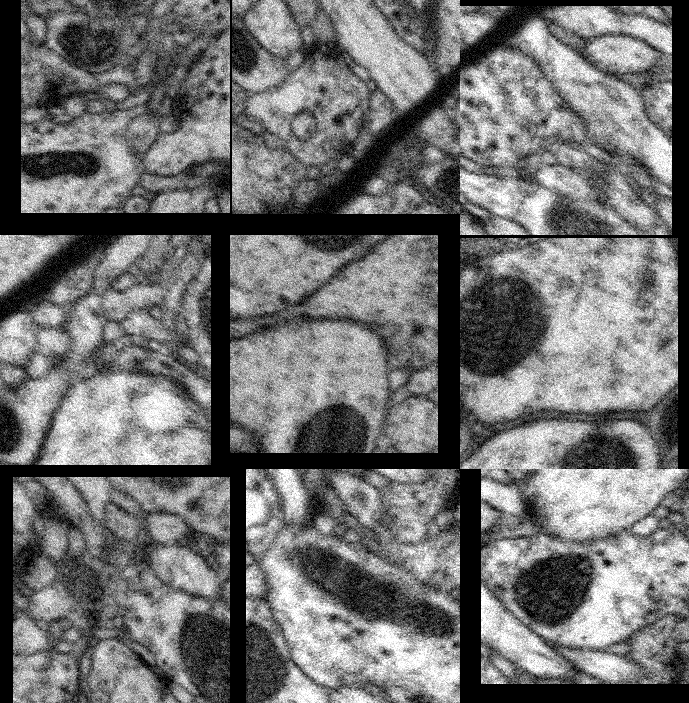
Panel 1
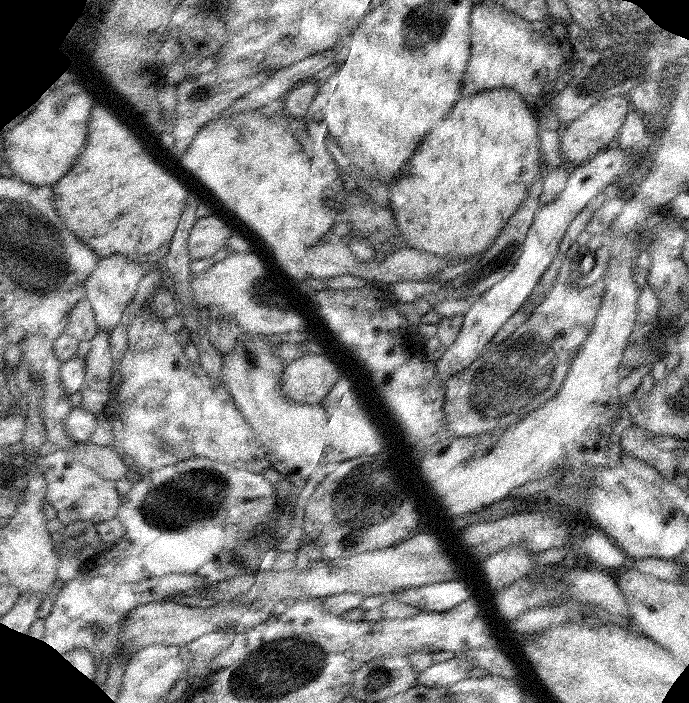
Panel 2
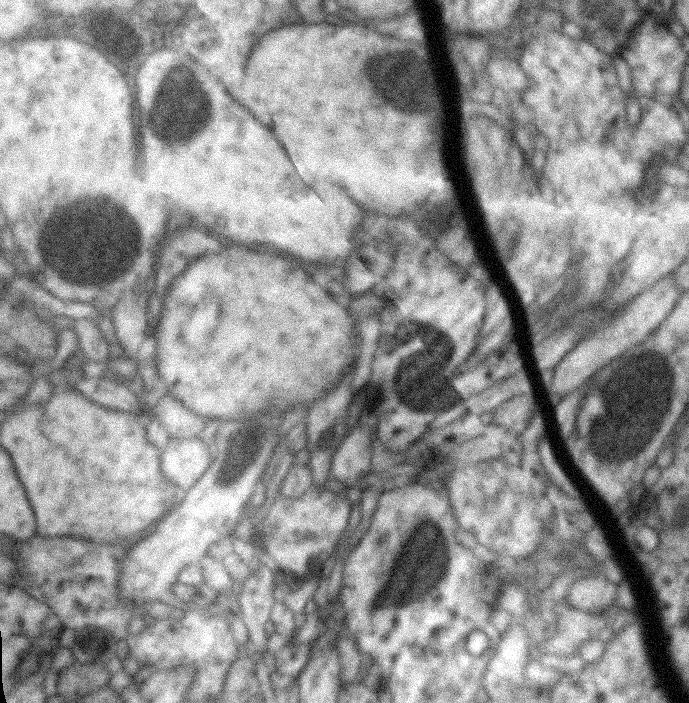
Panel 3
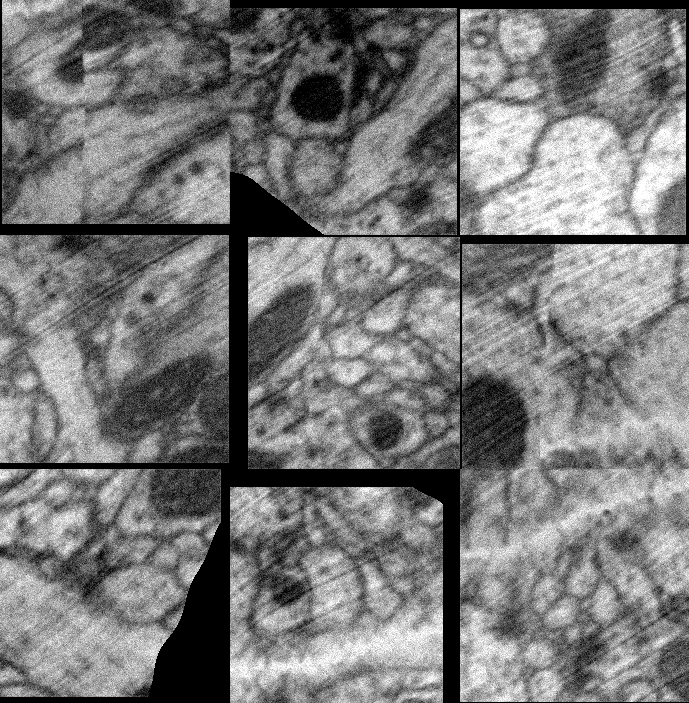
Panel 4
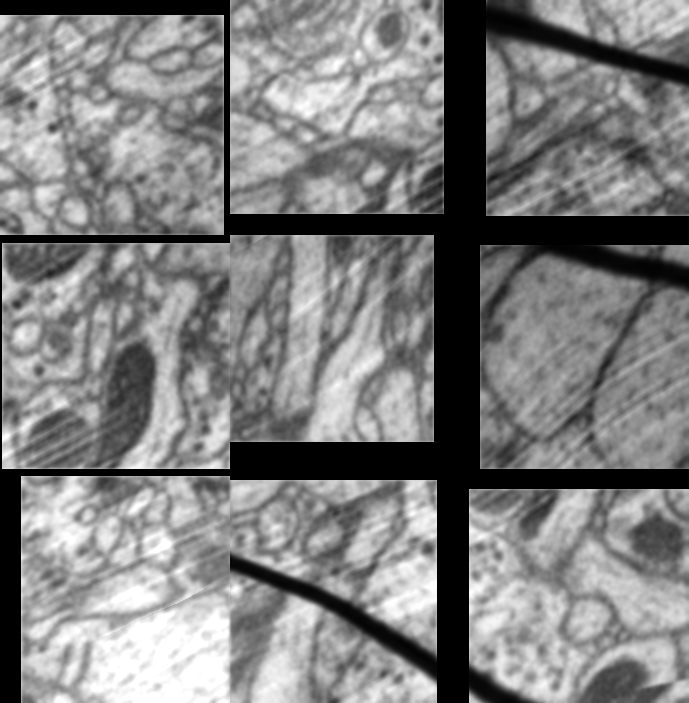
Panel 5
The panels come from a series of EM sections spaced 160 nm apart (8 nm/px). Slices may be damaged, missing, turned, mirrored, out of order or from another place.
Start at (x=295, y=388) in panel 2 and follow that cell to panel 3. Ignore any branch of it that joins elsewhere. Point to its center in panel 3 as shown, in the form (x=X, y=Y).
(x=353, y=455)

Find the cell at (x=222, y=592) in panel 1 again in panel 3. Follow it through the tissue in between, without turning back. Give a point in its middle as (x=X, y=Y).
(x=639, y=318)

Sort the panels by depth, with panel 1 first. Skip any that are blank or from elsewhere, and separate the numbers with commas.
1, 3, 2, 5, 4

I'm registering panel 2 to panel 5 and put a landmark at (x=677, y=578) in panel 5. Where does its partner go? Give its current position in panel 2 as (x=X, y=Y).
(x=223, y=375)

